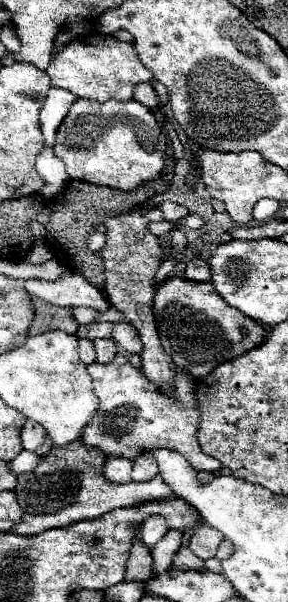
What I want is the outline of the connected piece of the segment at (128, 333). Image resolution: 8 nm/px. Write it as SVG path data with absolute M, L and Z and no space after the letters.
M114 323L114 335L112 335L112 339L114 339L122 349L126 349L128 353L140 355L140 351L142 351L140 335L134 331L134 327L132 327L130 323Z

